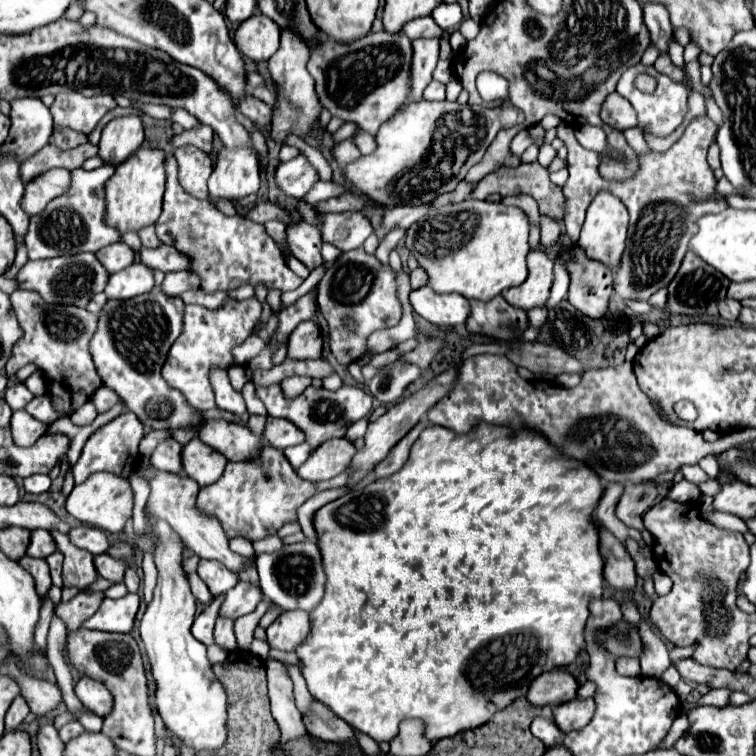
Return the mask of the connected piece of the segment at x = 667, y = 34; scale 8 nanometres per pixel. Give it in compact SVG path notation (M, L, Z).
M650 4L644 6L644 22L650 30L652 42L660 48L660 52L668 52L668 42L672 38L672 24L668 20L668 10L662 4Z

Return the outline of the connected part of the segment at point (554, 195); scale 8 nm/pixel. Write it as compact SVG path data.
M520 162L518 168L500 168L500 172L492 172L488 174L484 180L480 180L476 186L474 186L474 192L472 192L472 198L476 200L486 200L486 196L490 194L500 194L500 196L516 196L516 194L528 194L532 196L538 206L540 206L540 214L542 216L548 216L552 220L562 220L564 218L564 202L566 202L566 196L562 194L562 188L552 184L550 180L550 174L546 168L542 168L538 162Z

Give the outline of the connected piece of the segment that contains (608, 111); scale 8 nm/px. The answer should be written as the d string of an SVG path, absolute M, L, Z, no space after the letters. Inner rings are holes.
M616 92L606 96L602 110L600 110L600 118L604 124L608 124L616 130L626 130L626 128L636 126L636 112L634 112L632 104L628 104L628 100L624 100Z

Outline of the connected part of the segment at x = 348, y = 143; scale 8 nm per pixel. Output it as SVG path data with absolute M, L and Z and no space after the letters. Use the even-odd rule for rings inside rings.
M348 138L348 140L336 142L336 144L332 146L332 156L334 156L334 160L338 162L338 166L340 166L340 170L342 170L346 164L350 164L350 162L354 162L354 160L360 158L360 150L356 148L354 140Z

